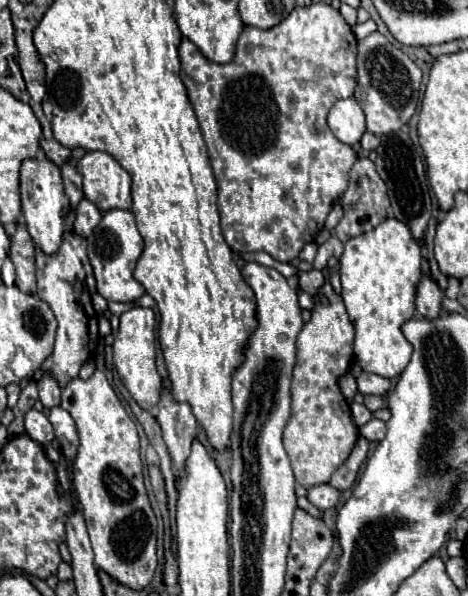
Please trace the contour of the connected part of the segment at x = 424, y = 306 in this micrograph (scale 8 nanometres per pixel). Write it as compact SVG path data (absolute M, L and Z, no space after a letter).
M421 274L417 286L415 286L415 304L419 316L439 316L441 312L441 290L435 280L431 280L429 274Z

